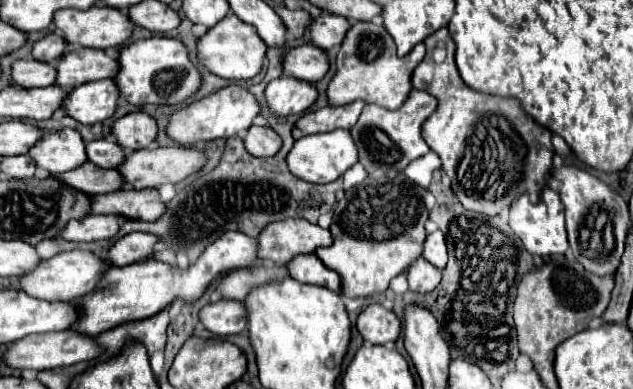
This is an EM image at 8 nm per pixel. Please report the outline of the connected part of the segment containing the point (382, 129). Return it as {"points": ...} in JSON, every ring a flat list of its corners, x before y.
{"points":[[412,90,404,106,392,112,382,106,368,104,366,110,362,110,354,128,350,130,360,152,360,162,368,170,368,174,374,174,376,170,388,172,390,168,404,170,412,160,428,154,430,146,422,138,422,124,436,110,436,106,438,100,424,90]]}

